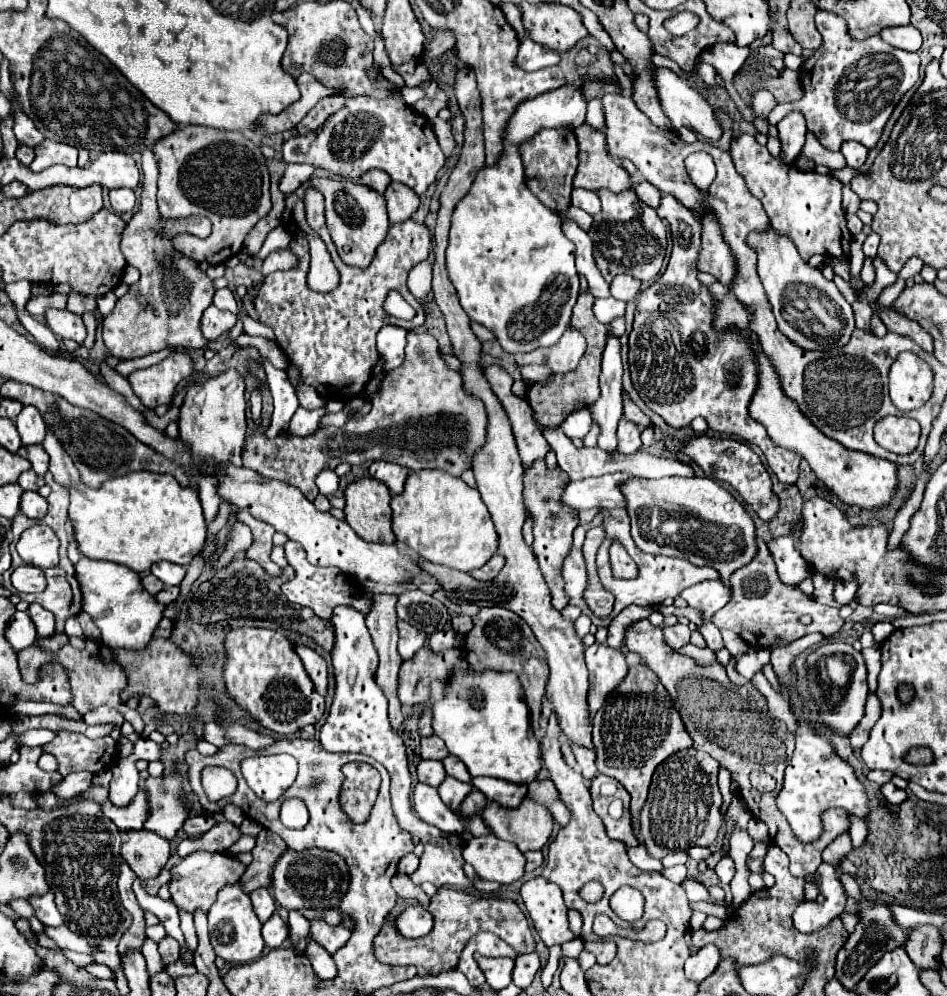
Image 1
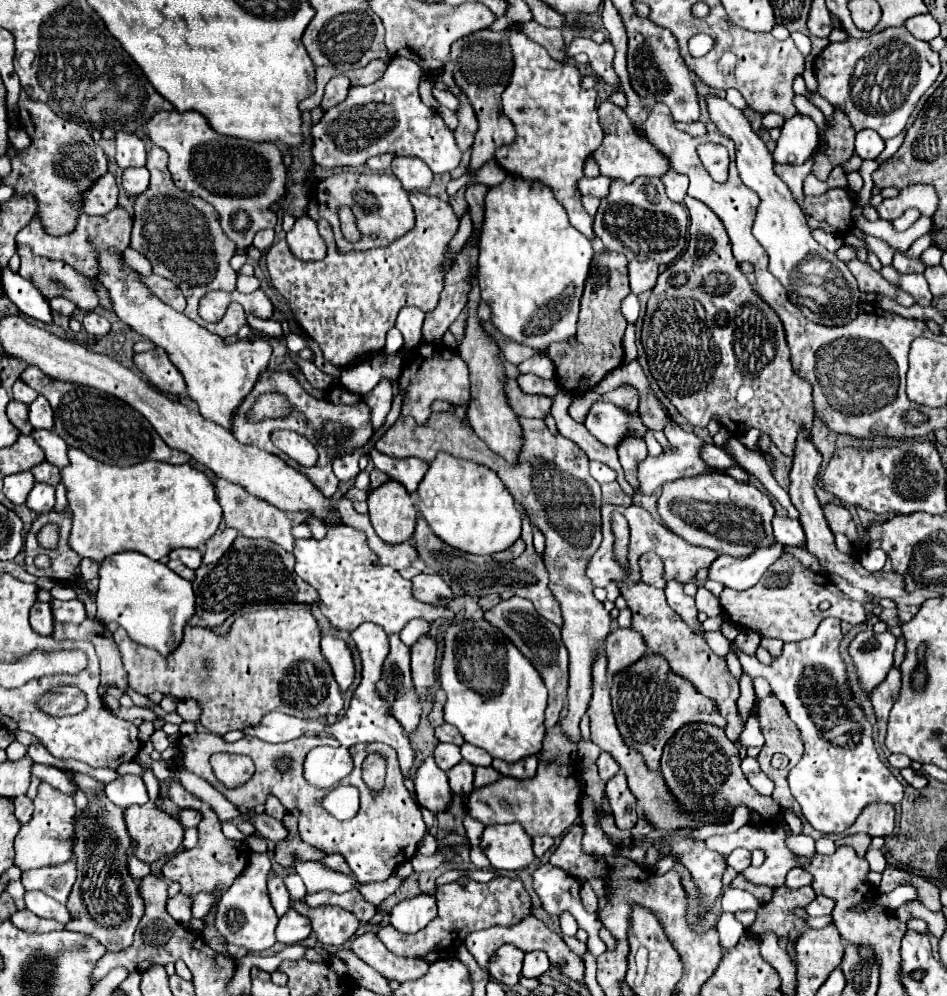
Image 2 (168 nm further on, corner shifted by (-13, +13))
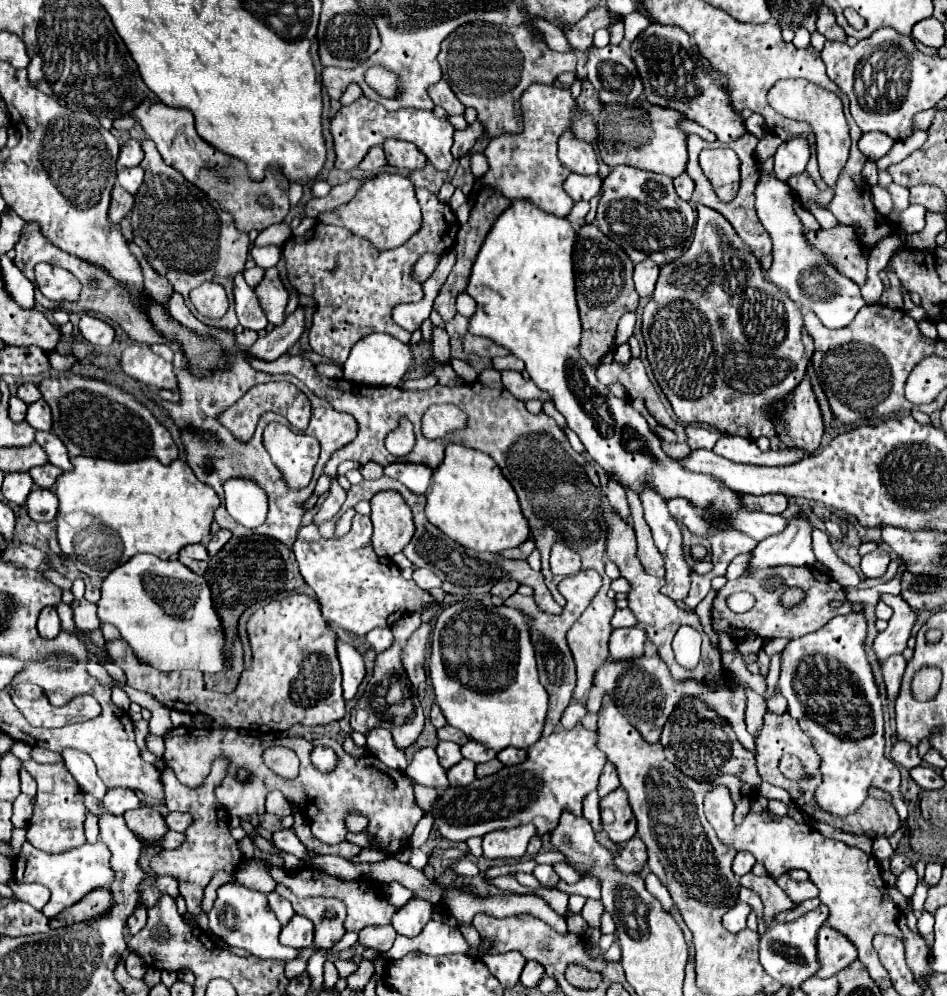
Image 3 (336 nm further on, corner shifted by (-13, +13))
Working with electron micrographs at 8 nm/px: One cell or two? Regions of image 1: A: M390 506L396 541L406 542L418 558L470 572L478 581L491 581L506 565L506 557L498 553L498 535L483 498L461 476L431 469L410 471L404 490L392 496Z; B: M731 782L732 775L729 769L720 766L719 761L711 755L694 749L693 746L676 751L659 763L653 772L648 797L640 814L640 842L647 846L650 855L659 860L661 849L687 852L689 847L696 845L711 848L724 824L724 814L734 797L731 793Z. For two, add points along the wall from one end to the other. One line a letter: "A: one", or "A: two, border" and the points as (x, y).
A: two, border (498, 553), (484, 563), (470, 572)
B: two, border (720, 766), (717, 772), (717, 786), (722, 797), (720, 809), (723, 814)

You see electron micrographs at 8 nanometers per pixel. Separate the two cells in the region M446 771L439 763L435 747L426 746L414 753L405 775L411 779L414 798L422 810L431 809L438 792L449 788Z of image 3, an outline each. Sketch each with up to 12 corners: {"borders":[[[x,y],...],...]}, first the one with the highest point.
{"borders":[[[435,747],[414,753],[405,775],[439,792],[449,788]],[[411,783],[422,810],[431,809],[438,795],[435,788]]]}

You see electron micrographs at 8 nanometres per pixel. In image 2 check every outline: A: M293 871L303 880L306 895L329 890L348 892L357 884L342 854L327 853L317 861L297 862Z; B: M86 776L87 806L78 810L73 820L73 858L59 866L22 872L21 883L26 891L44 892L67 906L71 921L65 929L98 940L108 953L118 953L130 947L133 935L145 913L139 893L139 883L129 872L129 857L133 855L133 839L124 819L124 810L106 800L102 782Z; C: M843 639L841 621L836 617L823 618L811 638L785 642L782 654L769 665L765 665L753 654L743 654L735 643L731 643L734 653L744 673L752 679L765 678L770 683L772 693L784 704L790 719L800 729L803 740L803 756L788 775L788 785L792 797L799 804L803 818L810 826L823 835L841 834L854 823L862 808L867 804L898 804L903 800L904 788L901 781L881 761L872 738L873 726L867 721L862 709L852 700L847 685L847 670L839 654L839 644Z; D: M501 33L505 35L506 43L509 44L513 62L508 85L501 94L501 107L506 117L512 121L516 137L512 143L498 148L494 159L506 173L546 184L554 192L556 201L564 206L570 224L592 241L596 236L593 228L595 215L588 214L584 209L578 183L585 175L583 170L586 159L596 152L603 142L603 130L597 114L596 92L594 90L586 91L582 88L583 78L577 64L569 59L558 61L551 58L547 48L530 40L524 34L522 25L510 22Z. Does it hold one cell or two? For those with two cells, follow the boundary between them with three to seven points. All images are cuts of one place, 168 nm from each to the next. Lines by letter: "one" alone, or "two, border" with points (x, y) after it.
A: two, border (317, 860), (333, 871), (352, 875)
B: two, border (71, 859), (75, 865), (76, 877), (71, 885), (65, 904)
C: one
D: one

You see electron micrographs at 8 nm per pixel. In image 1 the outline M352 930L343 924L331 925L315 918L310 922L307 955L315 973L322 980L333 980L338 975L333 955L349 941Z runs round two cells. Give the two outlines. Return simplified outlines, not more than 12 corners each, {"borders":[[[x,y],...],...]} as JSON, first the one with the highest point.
{"borders":[[[315,918],[312,937],[333,956],[349,941],[352,930]],[[312,937],[307,955],[322,980],[338,975],[336,962]]]}

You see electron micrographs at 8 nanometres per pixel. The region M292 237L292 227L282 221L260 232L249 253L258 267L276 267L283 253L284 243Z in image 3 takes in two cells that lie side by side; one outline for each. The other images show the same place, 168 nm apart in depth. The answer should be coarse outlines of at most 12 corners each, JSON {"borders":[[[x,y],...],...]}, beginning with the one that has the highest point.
{"borders":[[[284,221],[259,233],[252,246],[280,246],[292,238]],[[252,246],[249,253],[258,267],[277,266],[283,247]]]}

